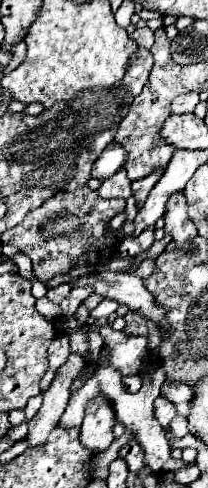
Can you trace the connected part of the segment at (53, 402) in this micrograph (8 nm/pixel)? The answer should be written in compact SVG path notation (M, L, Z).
M70 354L66 364L56 370L52 386L48 388L48 392L42 394L44 396L42 408L38 410L38 414L28 424L28 428L30 428L28 436L26 436L28 446L34 448L34 446L44 446L46 444L50 430L54 430L58 426L58 420L68 406L70 384L74 382L76 374L84 368L84 364L86 362L78 354Z

